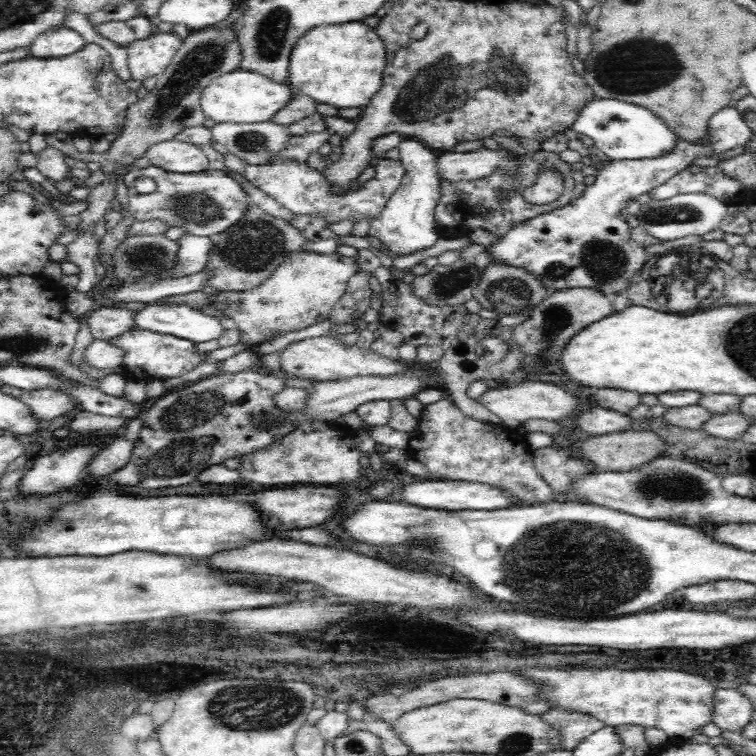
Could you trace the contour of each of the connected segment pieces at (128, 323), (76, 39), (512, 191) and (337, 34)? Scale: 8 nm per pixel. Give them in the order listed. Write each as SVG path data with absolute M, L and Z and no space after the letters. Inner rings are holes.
M96 306L87 316L88 328L94 339L114 340L136 329L136 310L112 306Z
M64 27L56 32L38 34L26 54L32 58L58 58L82 50L87 43L78 32Z
M543 149L516 155L516 159L520 163L520 176L516 180L511 180L509 176L504 178L499 175L499 172L496 172L496 174L492 172L490 176L472 180L472 182L448 182L445 178L440 178L443 182L442 198L436 204L435 217L436 226L442 232L442 238L462 236L476 228L492 232L497 238L500 238L515 224L570 204L575 183L572 164L564 162L558 153ZM542 169L555 169L563 182L563 191L558 195L558 198L546 204L533 205L527 199L528 195L523 196L521 192L529 190L538 182L538 176L540 176Z
M360 22L314 26L300 39L289 56L286 82L318 103L336 109L366 106L380 88L387 63L386 48L374 29Z

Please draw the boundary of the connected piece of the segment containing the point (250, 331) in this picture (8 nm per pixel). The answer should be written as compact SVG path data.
M292 252L290 257L286 257L283 263L270 275L270 278L256 288L256 290L244 291L219 291L214 295L214 308L220 310L232 318L236 328L240 330L239 342L248 344L247 350L252 350L272 340L272 334L277 332L277 336L288 332L298 331L307 326L312 326L329 318L329 315L339 298L344 296L351 276L358 271L358 261L356 257L348 258L342 254L318 255L312 253Z

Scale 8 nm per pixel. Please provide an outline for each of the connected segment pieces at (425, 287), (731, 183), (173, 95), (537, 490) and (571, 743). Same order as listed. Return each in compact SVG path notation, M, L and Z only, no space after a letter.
M459 258L459 260L456 260L453 264L448 264L448 266L438 263L429 269L426 274L416 276L412 280L412 289L414 289L414 295L418 295L420 299L424 299L430 305L465 304L466 301L473 299L472 292L480 284L484 272L486 272L486 268L478 268L476 266L476 260L474 262L466 262L466 260Z
M694 164L671 176L666 182L655 186L648 196L654 200L668 200L680 194L706 193L726 203L740 192L747 190L737 180L728 178L717 166L700 167Z
M232 25L226 28L208 27L201 31L193 31L183 41L168 68L161 75L156 75L154 88L130 108L121 134L110 143L110 148L106 152L78 152L74 146L74 137L64 132L44 135L48 146L61 150L65 156L70 156L75 161L98 162L104 172L111 174L106 180L94 186L86 196L85 201L88 205L78 214L81 220L77 227L80 234L84 234L84 230L90 224L97 222L109 211L110 202L116 197L116 178L120 178L138 158L144 156L150 146L174 139L174 135L185 128L203 124L206 119L201 108L204 88L210 86L210 82L214 82L216 78L240 69L241 58L241 44L238 44L237 30Z
M446 395L432 406L419 408L417 415L419 422L411 433L407 455L418 460L432 479L487 485L518 506L541 505L553 500L553 489L535 468L535 450L528 445L526 432L472 418Z
M552 707L544 712L543 717L562 731L562 750L572 752L583 738L605 727L604 721L596 718L596 715L564 707Z

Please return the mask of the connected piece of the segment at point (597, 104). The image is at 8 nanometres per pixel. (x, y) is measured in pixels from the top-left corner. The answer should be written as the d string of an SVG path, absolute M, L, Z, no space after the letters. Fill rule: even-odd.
M614 98L592 100L579 113L572 128L590 137L610 161L654 160L672 154L681 140L679 134L652 110L630 102L618 102Z

